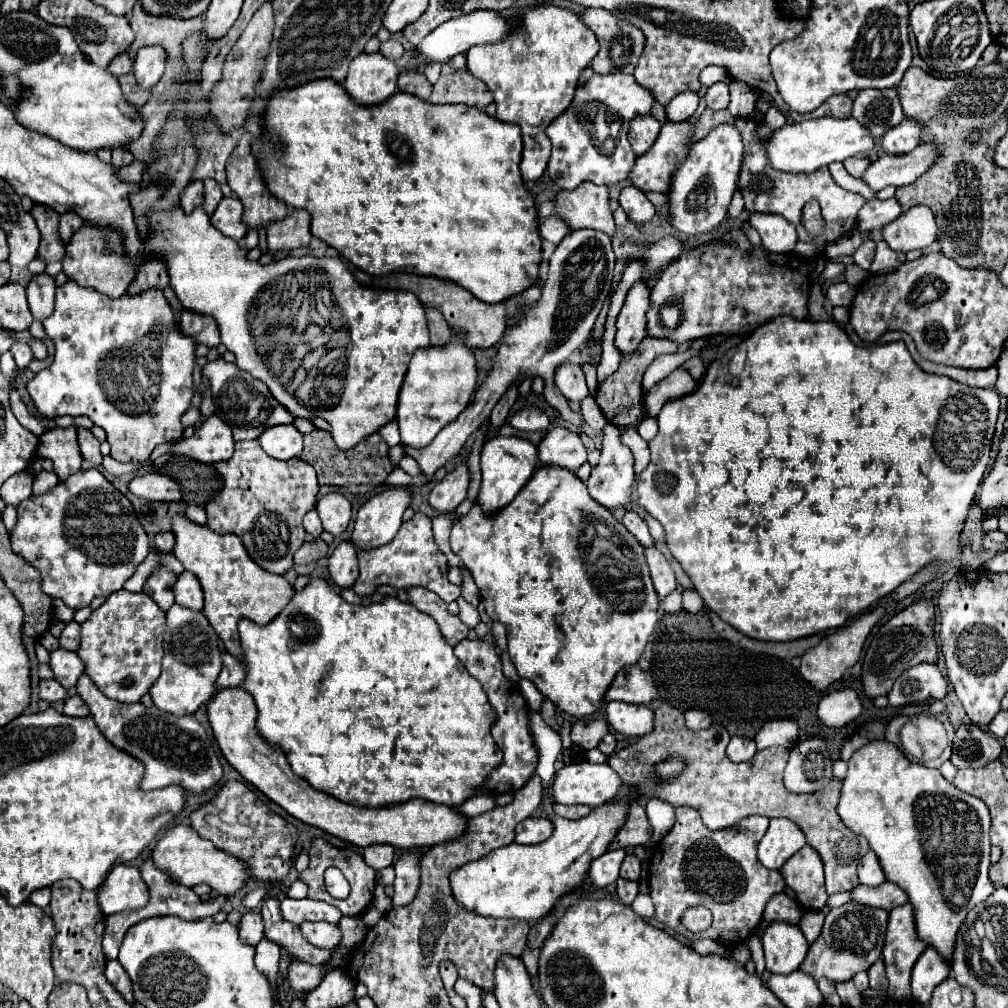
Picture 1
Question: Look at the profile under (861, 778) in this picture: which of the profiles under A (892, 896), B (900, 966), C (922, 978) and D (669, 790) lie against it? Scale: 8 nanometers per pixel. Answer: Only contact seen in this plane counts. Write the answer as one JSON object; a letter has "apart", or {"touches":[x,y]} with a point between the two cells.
{"A":{"touches":[900,887]},"B":{"touches":[915,924]},"C":{"touches":[939,951]},"D":{"touches":[844,823]}}

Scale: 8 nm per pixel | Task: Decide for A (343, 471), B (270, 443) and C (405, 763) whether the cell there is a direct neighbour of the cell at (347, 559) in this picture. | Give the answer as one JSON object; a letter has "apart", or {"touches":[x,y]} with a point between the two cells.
{"A":"apart","B":"apart","C":{"touches":[332,584]}}

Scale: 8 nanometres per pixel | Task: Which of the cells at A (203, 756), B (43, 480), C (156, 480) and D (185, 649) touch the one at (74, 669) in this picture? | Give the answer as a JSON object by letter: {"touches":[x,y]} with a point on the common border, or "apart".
{"A":{"touches":[78,679]},"B":"apart","C":"apart","D":"apart"}

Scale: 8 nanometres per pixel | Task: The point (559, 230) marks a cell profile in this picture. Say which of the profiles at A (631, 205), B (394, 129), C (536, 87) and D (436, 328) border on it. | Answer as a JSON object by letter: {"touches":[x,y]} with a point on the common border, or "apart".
{"A":"apart","B":{"touches":[539,231]},"C":"apart","D":"apart"}

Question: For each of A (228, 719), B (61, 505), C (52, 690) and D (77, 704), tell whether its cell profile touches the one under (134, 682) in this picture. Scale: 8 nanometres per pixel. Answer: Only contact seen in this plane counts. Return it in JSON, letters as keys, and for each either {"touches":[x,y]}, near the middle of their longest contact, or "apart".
{"A":"apart","B":{"touches":[114,591]},"C":"apart","D":"apart"}

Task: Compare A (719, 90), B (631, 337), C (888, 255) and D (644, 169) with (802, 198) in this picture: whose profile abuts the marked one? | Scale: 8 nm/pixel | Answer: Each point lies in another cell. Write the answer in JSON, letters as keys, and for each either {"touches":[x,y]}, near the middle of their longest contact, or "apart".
{"A":{"touches":[716,109]},"B":"apart","C":"apart","D":{"touches":[691,134]}}

